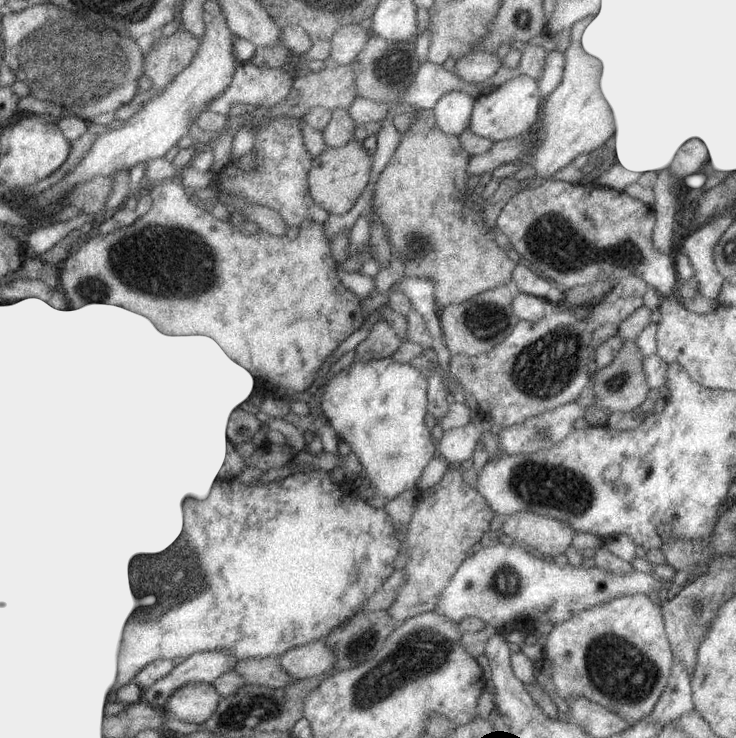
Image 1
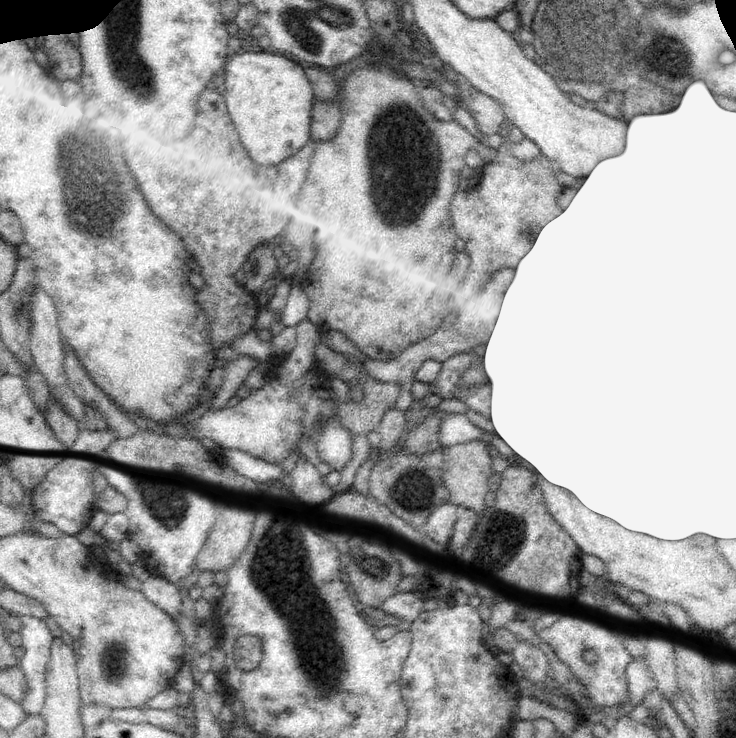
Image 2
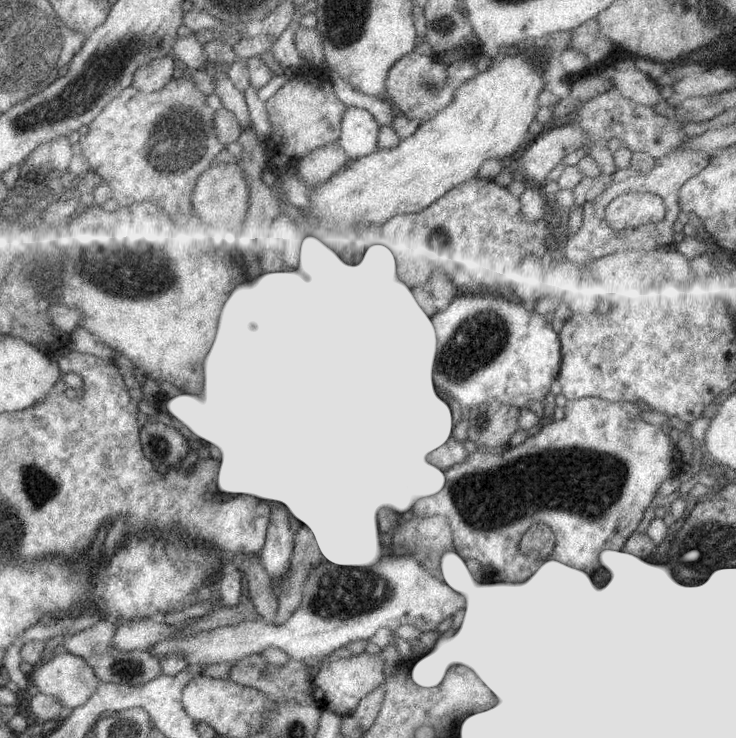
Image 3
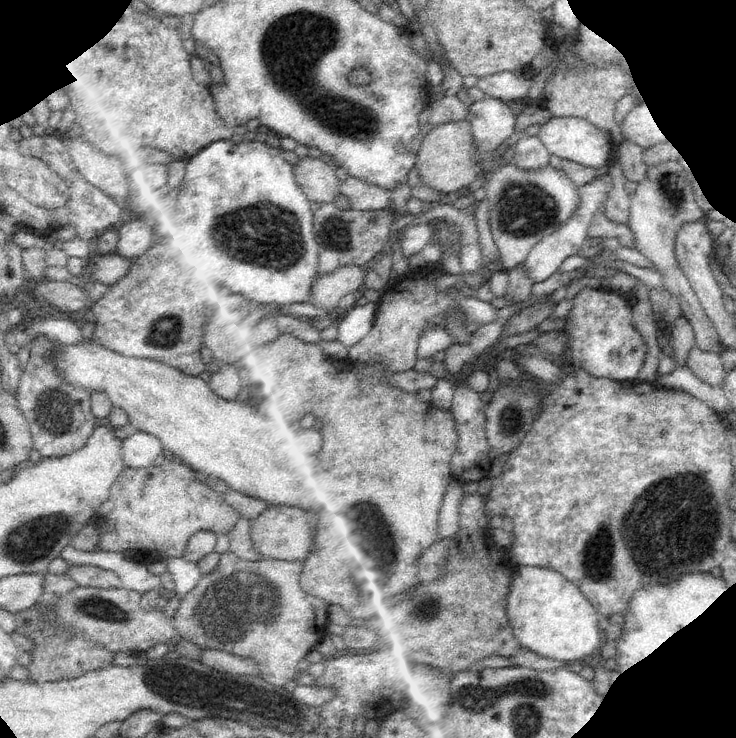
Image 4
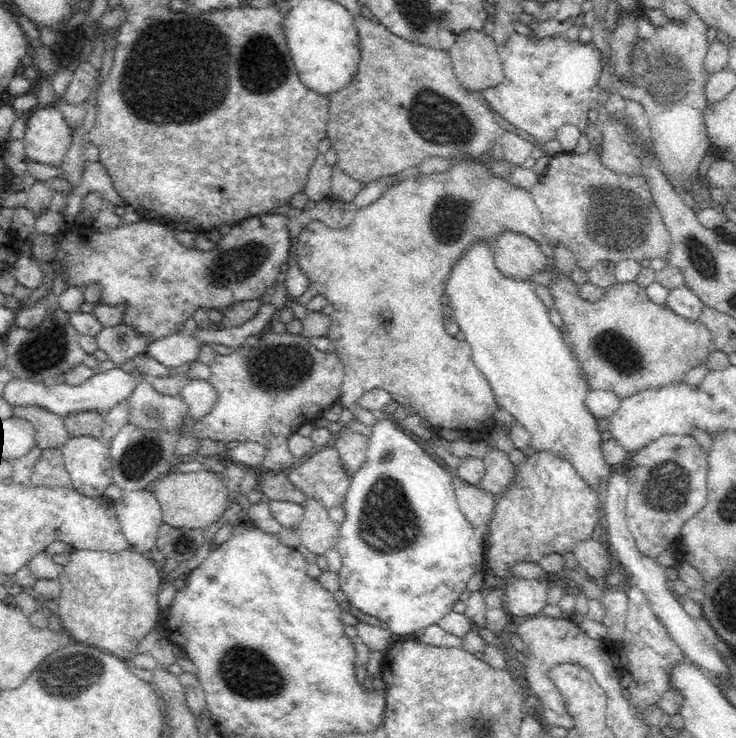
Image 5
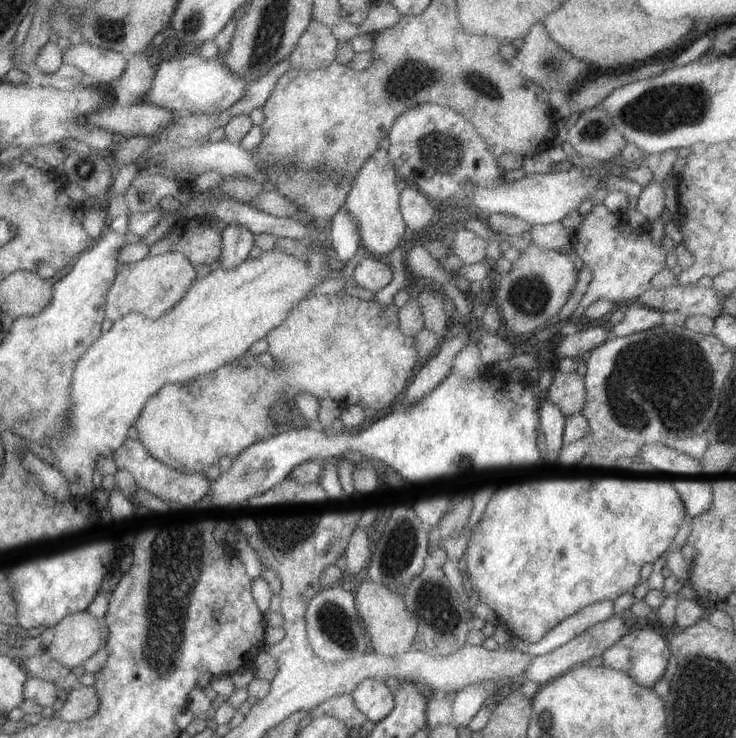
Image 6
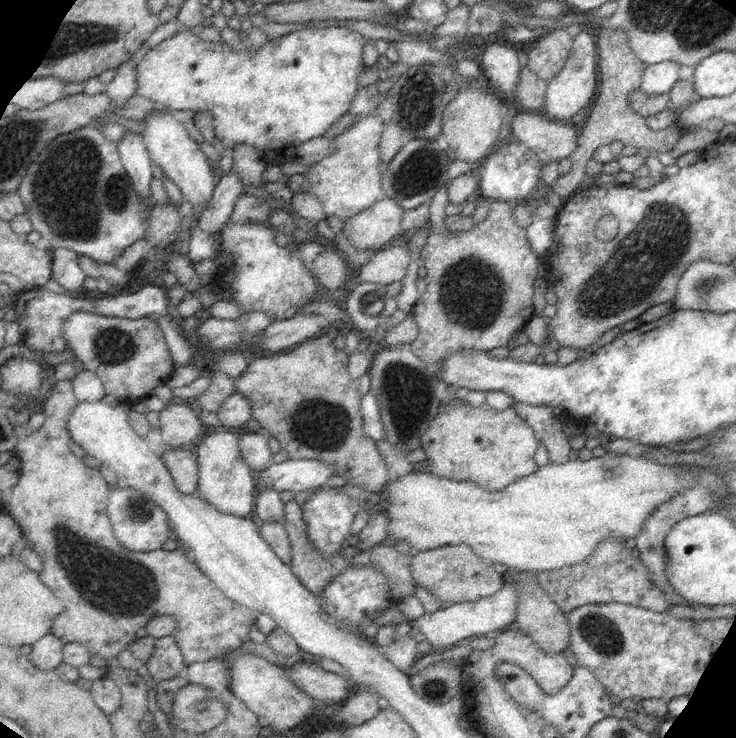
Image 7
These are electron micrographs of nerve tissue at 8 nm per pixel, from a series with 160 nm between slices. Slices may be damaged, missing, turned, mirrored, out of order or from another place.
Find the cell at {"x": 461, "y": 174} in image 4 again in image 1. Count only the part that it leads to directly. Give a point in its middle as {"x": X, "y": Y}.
{"x": 549, "y": 537}

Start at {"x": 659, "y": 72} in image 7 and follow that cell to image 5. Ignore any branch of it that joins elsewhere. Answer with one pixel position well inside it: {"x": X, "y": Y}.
{"x": 104, "y": 390}

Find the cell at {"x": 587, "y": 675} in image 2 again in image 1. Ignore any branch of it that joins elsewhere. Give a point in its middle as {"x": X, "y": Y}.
{"x": 699, "y": 246}

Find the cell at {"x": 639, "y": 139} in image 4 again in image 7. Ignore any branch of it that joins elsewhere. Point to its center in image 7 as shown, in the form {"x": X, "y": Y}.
{"x": 571, "y": 90}

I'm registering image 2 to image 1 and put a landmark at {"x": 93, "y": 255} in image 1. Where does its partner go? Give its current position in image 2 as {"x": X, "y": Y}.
{"x": 393, "y": 75}

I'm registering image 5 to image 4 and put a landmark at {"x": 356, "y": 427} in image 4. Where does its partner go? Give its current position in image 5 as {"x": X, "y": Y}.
{"x": 410, "y": 309}

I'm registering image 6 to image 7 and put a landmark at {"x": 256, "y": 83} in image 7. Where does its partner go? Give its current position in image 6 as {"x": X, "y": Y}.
{"x": 580, "y": 540}

